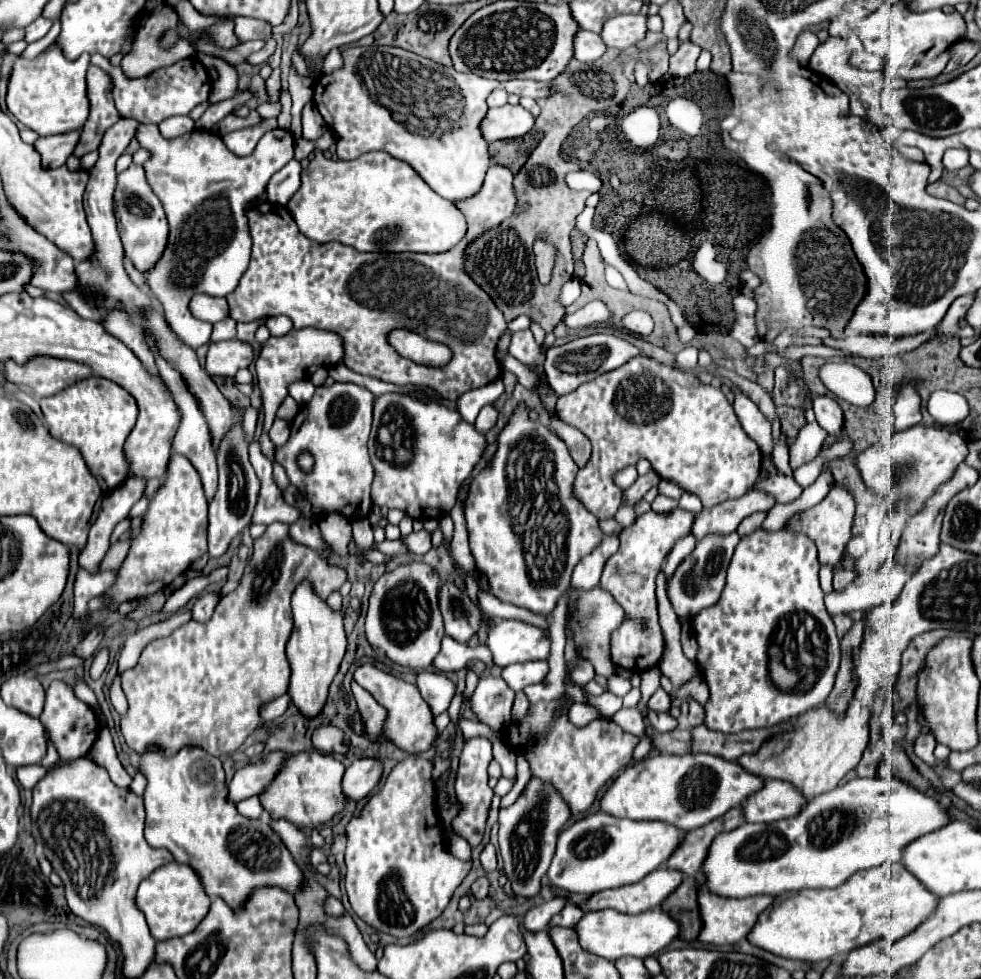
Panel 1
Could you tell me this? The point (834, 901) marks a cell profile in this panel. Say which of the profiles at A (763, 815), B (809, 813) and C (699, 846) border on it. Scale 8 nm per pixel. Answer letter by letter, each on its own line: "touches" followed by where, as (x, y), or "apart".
A: apart
B: touches (866, 869)
C: apart

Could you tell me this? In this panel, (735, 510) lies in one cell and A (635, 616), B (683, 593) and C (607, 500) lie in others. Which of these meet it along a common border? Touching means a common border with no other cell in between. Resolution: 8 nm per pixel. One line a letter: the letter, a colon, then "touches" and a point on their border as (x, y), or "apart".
A: touches (692, 522)
B: touches (716, 533)
C: touches (728, 500)

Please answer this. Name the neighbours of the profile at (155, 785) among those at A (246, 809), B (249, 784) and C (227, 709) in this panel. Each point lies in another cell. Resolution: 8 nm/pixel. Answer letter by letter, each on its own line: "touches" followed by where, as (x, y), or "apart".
A: touches (245, 816)
B: touches (226, 796)
C: touches (179, 750)

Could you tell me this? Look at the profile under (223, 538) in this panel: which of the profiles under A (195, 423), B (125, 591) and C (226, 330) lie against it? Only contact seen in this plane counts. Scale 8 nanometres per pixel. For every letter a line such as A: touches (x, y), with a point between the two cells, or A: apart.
A: touches (215, 492)
B: touches (207, 527)
C: apart

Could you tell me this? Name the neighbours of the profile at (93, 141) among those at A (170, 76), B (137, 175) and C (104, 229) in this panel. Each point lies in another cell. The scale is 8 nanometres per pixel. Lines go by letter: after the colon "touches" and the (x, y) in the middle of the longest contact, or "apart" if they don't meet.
A: touches (111, 86)
B: apart
C: touches (106, 130)

